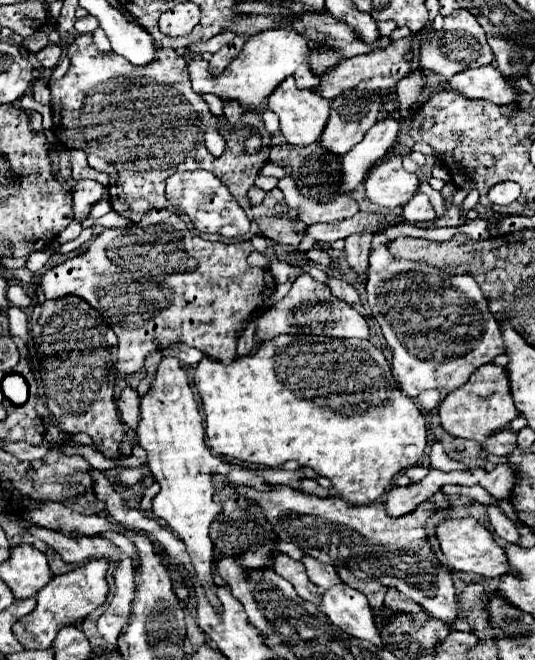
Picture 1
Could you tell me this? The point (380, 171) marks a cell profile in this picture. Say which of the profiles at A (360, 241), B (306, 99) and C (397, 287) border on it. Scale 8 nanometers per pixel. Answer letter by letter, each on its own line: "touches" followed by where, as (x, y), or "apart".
A: apart
B: apart
C: apart

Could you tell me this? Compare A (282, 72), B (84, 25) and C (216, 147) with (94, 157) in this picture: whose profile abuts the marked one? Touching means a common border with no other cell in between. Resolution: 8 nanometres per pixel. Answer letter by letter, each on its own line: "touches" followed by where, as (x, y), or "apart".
A: touches (187, 72)
B: touches (83, 33)
C: touches (208, 149)

